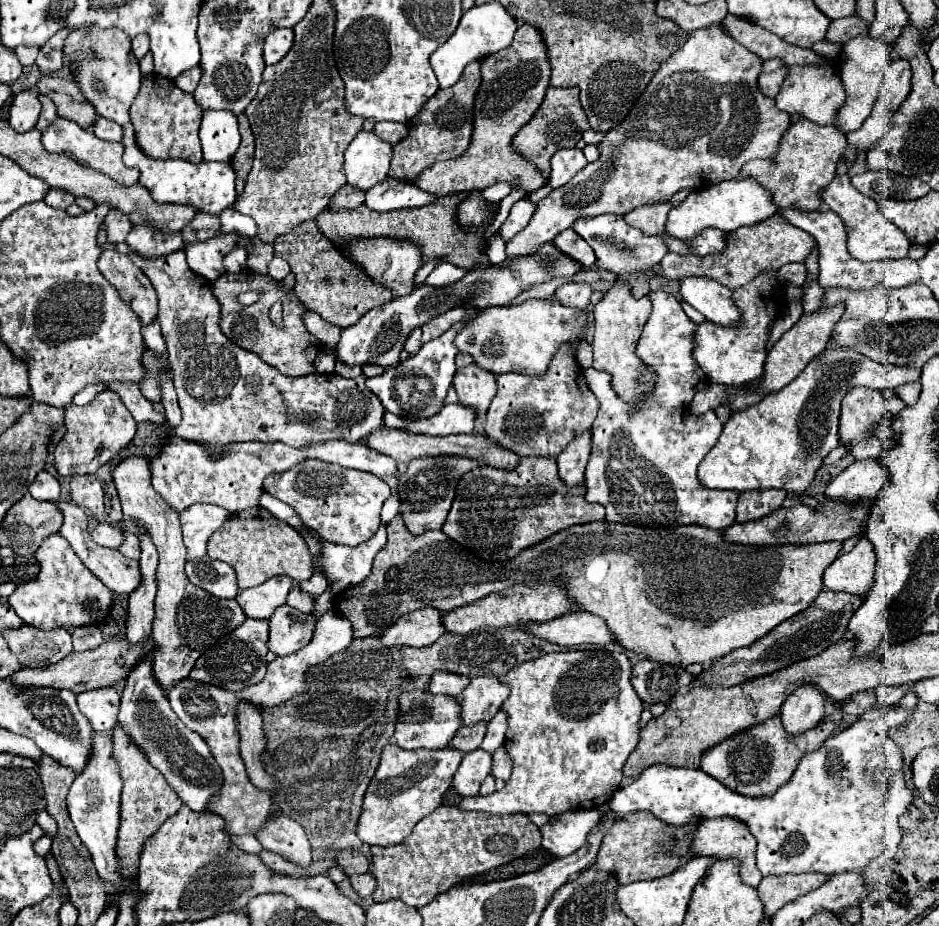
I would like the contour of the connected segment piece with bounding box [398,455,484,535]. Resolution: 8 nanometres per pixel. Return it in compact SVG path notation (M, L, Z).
M424 457L424 459L414 459L408 463L406 471L398 477L398 499L400 499L400 515L412 535L422 535L424 531L432 529L442 529L446 515L450 511L450 505L454 501L456 493L456 483L458 479L466 473L472 471L474 467L480 467L484 463L472 461L472 459L460 459L460 457Z

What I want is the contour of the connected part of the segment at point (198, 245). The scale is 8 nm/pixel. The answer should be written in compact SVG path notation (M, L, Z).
M235 233L219 234L207 241L185 243L184 251L188 259L188 267L194 273L200 273L204 279L214 281L218 275L224 273L222 259L237 247L240 239Z

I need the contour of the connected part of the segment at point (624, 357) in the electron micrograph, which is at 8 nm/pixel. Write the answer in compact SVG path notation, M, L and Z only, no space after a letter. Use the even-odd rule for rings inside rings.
M614 281L612 289L604 295L604 299L594 307L594 363L592 367L604 373L612 375L612 389L624 403L630 407L630 411L642 409L644 399L652 395L652 387L656 381L656 373L652 367L648 367L638 355L636 355L636 343L642 335L642 327L648 321L652 313L650 297L634 299L630 295L630 289L622 285L622 281Z

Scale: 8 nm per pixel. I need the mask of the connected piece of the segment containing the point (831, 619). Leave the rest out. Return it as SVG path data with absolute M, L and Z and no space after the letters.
M822 591L810 603L808 609L800 611L798 615L794 615L788 621L784 621L778 627L774 627L768 635L764 635L764 639L758 639L756 643L752 643L748 647L740 647L740 649L724 655L722 659L710 663L708 667L704 667L704 671L698 677L702 687L740 685L740 683L746 683L750 679L780 671L780 669L784 669L784 667L788 667L792 663L798 663L802 659L808 659L812 655L818 655L828 645L838 643L844 637L844 631L848 627L850 617L862 605L860 601L862 599L858 599L856 595Z

